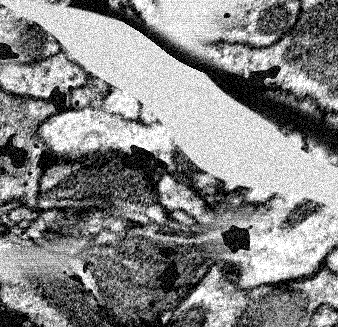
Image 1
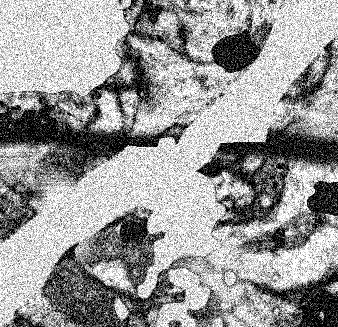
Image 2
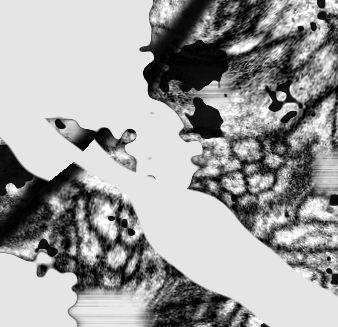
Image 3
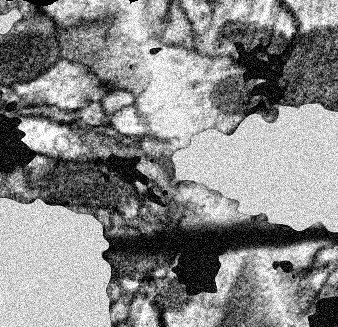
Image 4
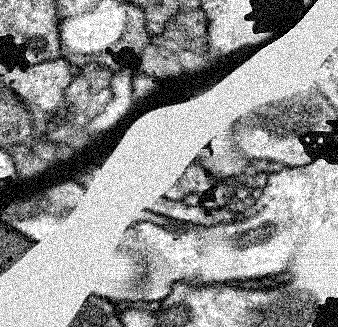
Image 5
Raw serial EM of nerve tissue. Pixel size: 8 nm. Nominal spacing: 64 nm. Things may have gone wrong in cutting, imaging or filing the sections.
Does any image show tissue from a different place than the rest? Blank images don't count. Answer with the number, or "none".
3

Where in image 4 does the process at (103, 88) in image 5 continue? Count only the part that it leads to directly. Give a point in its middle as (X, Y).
(92, 114)

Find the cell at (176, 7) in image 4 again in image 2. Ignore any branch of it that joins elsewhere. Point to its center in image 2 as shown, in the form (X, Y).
(164, 27)

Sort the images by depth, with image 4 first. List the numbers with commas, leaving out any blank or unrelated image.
4, 1, 2, 5

